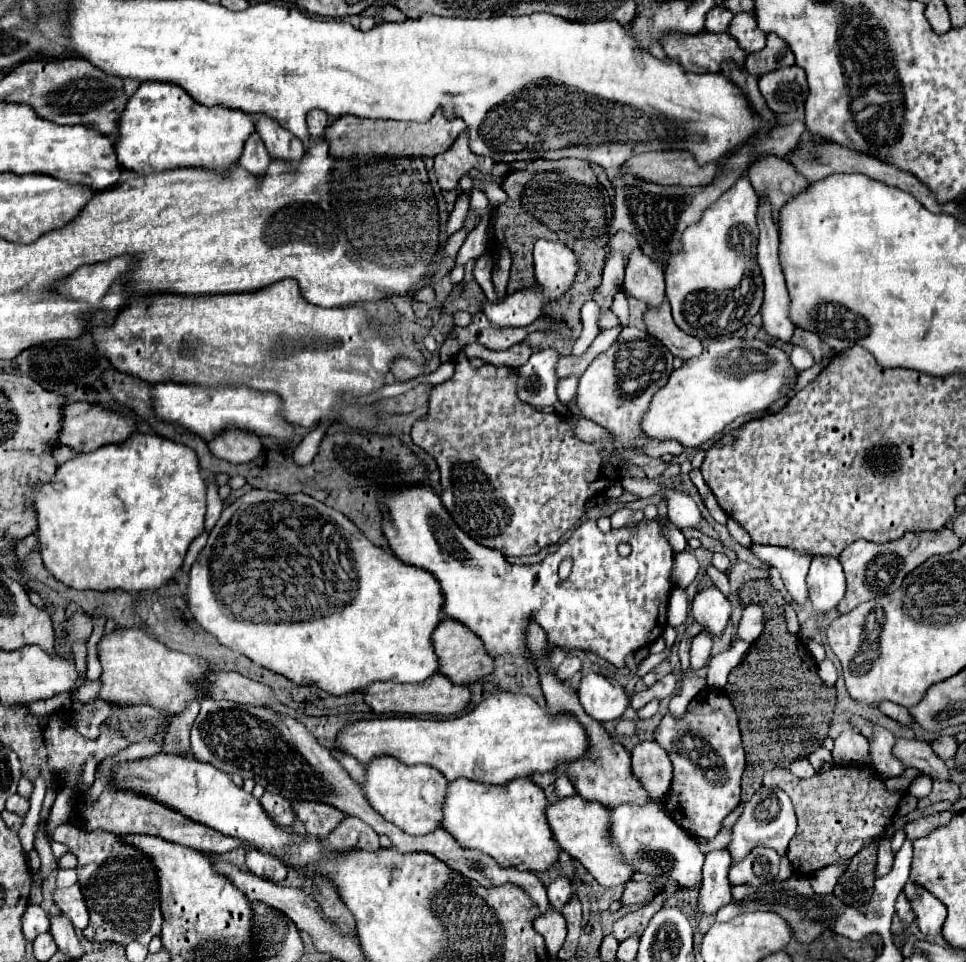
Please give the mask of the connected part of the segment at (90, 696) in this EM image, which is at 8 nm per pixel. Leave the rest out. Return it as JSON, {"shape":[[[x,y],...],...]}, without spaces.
{"shape":[[[85,680],[85,684],[79,688],[79,692],[75,694],[77,700],[81,702],[89,702],[89,700],[95,700],[99,696],[99,680],[97,682],[89,682]]]}

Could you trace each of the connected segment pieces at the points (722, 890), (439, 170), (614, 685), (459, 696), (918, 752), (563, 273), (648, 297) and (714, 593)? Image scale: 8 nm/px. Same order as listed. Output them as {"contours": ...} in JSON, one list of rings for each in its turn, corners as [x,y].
{"contours":[[[[717,850],[717,852],[707,854],[705,866],[703,866],[699,902],[697,902],[699,914],[711,916],[733,900],[731,886],[727,880],[729,868],[731,868],[731,856],[727,854],[727,850]]],[[[465,132],[459,134],[455,144],[447,152],[435,156],[433,160],[435,160],[433,164],[435,176],[437,176],[441,190],[457,188],[461,176],[465,176],[469,170],[491,170],[495,164],[493,158],[471,154]]],[[[601,674],[583,676],[577,692],[585,712],[599,722],[619,720],[629,708],[629,696],[621,684]]],[[[441,672],[427,678],[423,684],[391,684],[391,682],[375,682],[365,692],[365,702],[373,708],[375,714],[441,714],[453,716],[461,712],[469,700],[471,690],[469,686],[457,686]]],[[[899,738],[893,754],[907,766],[921,770],[925,776],[941,782],[949,782],[949,770],[941,758],[935,758],[931,746],[921,740],[905,740]]],[[[537,240],[533,248],[533,266],[535,266],[535,286],[529,290],[519,290],[511,296],[507,296],[503,302],[489,302],[485,300],[481,304],[483,314],[495,324],[495,326],[529,326],[535,320],[543,318],[543,308],[549,302],[555,302],[565,296],[565,292],[573,286],[573,280],[579,272],[579,260],[563,242],[549,242],[549,240]]],[[[633,248],[629,252],[629,262],[625,268],[623,290],[643,300],[647,306],[659,306],[665,296],[663,266],[647,258],[641,248]]],[[[709,586],[695,594],[691,602],[691,614],[699,624],[705,626],[707,632],[721,634],[725,630],[727,620],[731,618],[731,604],[719,588]]]]}

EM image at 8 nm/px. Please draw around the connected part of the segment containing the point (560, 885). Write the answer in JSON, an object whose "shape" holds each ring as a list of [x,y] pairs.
{"shape":[[[559,876],[553,884],[547,886],[547,892],[549,892],[549,902],[551,902],[551,908],[561,912],[563,906],[571,900],[573,896],[573,886],[571,886],[571,880],[565,878],[565,876]]]}

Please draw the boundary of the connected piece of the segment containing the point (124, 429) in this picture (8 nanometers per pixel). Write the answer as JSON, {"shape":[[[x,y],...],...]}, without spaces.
{"shape":[[[81,400],[81,402],[73,402],[71,406],[65,408],[65,422],[63,422],[63,432],[59,436],[59,444],[73,448],[77,454],[91,452],[105,444],[121,444],[135,430],[137,430],[137,422],[133,418],[111,412],[99,404],[91,404],[89,400]]]}

